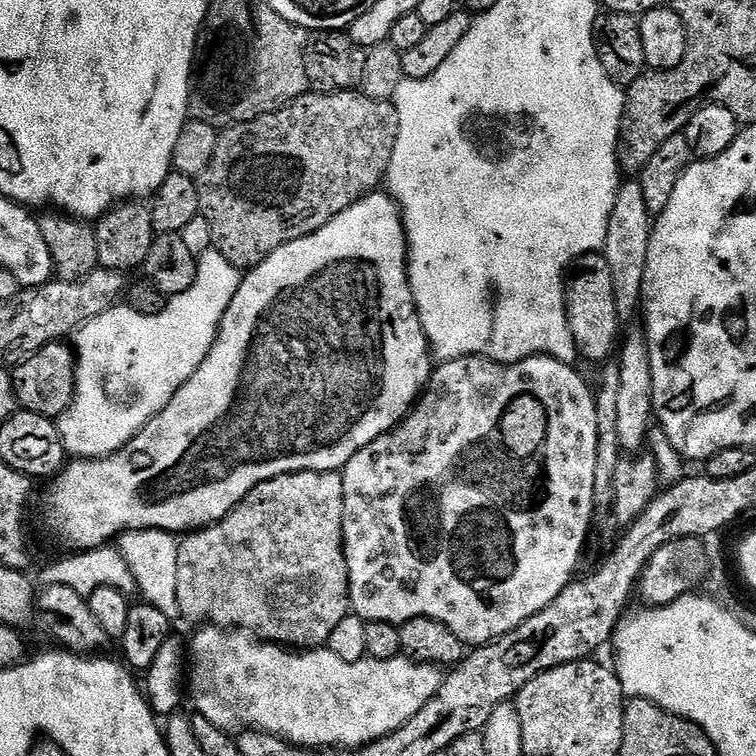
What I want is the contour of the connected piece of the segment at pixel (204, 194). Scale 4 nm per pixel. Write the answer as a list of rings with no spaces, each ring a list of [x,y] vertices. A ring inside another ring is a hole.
[[[359,90],[351,92],[317,92],[309,91],[307,94],[292,101],[279,112],[271,112],[265,116],[259,116],[257,120],[251,120],[245,124],[234,124],[231,128],[223,129],[216,137],[216,149],[214,158],[210,158],[210,166],[202,170],[200,176],[195,177],[196,189],[198,190],[198,202],[200,203],[200,215],[204,216],[210,224],[210,234],[215,251],[226,258],[236,268],[251,270],[257,268],[267,256],[274,254],[282,246],[294,242],[303,236],[309,236],[317,232],[326,222],[330,222],[342,210],[354,206],[364,196],[371,196],[385,183],[390,158],[394,154],[394,142],[398,138],[398,114],[396,105],[392,100],[375,100],[365,96]]]

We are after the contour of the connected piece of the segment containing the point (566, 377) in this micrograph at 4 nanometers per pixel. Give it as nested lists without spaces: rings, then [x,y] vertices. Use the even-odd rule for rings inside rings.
[[[463,356],[457,360],[443,361],[433,371],[428,387],[424,389],[412,411],[396,427],[379,436],[374,442],[370,442],[370,446],[358,450],[358,454],[354,454],[354,458],[350,458],[350,462],[342,469],[344,478],[342,482],[344,491],[342,538],[344,539],[346,570],[348,571],[348,596],[352,600],[351,611],[355,615],[361,616],[366,622],[390,622],[397,626],[410,622],[414,618],[434,618],[434,622],[442,622],[442,626],[454,630],[454,634],[464,645],[479,646],[489,644],[491,640],[496,640],[510,630],[514,630],[522,622],[526,622],[526,618],[530,618],[534,614],[538,614],[538,610],[550,606],[550,602],[554,602],[554,598],[558,598],[558,594],[562,594],[562,590],[568,588],[577,575],[576,567],[580,564],[580,555],[584,552],[584,543],[587,542],[588,531],[592,528],[592,515],[598,512],[594,494],[594,462],[598,462],[598,410],[593,389],[588,389],[587,382],[575,372],[576,370],[573,365],[563,364],[561,360],[555,360],[552,356],[527,356],[526,359],[519,360],[517,364],[499,364],[493,360],[487,360],[485,356]]]

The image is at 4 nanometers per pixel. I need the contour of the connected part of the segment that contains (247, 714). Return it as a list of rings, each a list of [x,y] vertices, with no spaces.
[[[204,626],[190,640],[190,651],[186,660],[190,671],[186,684],[190,689],[190,700],[196,703],[195,711],[210,718],[229,734],[241,730],[265,732],[299,744],[301,748],[327,750],[329,748],[360,748],[372,744],[378,738],[406,726],[434,694],[444,685],[445,673],[434,664],[417,664],[401,654],[389,660],[342,662],[338,654],[328,647],[311,650],[293,650],[278,644],[261,642],[250,632],[229,630],[215,626]]]

